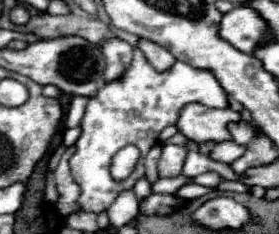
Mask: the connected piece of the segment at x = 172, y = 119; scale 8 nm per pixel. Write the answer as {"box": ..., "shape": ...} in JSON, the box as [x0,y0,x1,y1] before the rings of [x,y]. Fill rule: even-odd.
{"box":[70,48,226,212],"shape":[[[134,48],[134,60],[130,68],[126,70],[122,80],[108,82],[104,88],[98,90],[94,98],[90,98],[86,106],[86,114],[82,118],[82,136],[76,142],[76,152],[70,158],[72,178],[80,186],[80,198],[78,206],[86,212],[104,212],[108,206],[116,200],[116,196],[132,188],[134,182],[144,174],[144,156],[146,152],[158,142],[158,134],[170,126],[176,124],[178,112],[182,106],[190,102],[200,102],[210,108],[226,108],[226,92],[222,90],[220,82],[206,70],[196,70],[188,66],[186,62],[176,62],[166,72],[156,72],[152,64],[146,60],[142,50]],[[134,144],[140,150],[140,160],[134,168],[134,172],[122,180],[116,182],[110,174],[112,158],[118,150],[124,146]]]}

